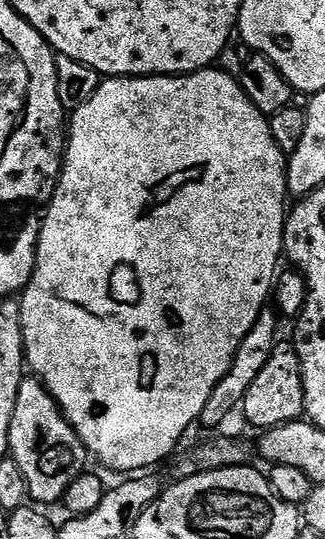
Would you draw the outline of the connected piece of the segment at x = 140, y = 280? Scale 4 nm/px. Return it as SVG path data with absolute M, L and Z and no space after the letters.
M205 68L205 69L203 69L203 70L196 70L196 71L194 71L194 73L192 73L192 74L178 74L178 75L175 75L175 76L129 76L129 77L127 77L127 78L117 78L117 77L115 77L115 76L108 76L108 77L105 77L105 78L104 78L104 79L103 79L103 81L101 81L101 84L100 84L100 87L99 87L99 88L98 88L98 92L94 92L94 96L90 96L90 100L86 100L86 104L82 104L82 108L78 108L78 109L77 109L77 110L75 110L75 111L74 111L74 113L73 113L73 114L72 114L72 115L71 115L71 118L70 118L70 133L69 133L69 134L68 134L68 135L67 135L67 138L66 138L66 153L65 153L65 155L64 155L64 169L63 169L63 170L61 170L61 172L60 172L60 180L59 180L59 182L57 182L57 184L56 184L56 190L55 190L55 191L54 191L54 193L52 193L52 200L51 200L51 202L49 202L49 203L48 203L48 205L47 205L47 207L46 207L46 209L45 209L45 211L44 211L44 213L43 213L43 215L42 215L42 221L41 221L41 223L40 223L40 239L39 239L39 240L38 240L38 244L37 244L37 245L36 245L36 263L35 263L35 264L34 264L34 272L33 272L33 273L32 273L32 278L31 278L31 279L30 279L30 281L28 281L28 284L27 284L27 286L25 286L25 287L24 287L24 289L23 289L23 291L22 291L22 293L21 293L21 294L20 294L20 295L19 295L19 298L18 298L18 301L19 301L19 304L20 304L20 323L21 323L21 324L22 324L22 336L23 336L23 337L24 337L24 357L25 357L25 359L26 359L26 366L27 366L27 369L28 369L28 370L29 370L29 371L31 371L31 373L32 373L32 374L33 374L33 375L35 375L35 377L37 377L37 378L39 378L39 379L40 379L40 381L41 381L41 382L43 382L43 384L44 384L44 386L45 386L45 387L46 387L46 388L47 388L47 389L48 389L48 390L49 390L49 392L51 392L51 394L52 394L52 398L53 398L53 400L54 400L54 401L55 401L55 402L56 402L56 403L57 403L57 404L59 404L59 405L60 405L60 410L61 410L61 412L63 412L63 413L64 413L64 418L65 418L65 419L66 419L66 420L67 420L67 421L68 421L68 423L70 423L70 425L72 425L72 427L73 427L73 428L74 428L74 432L78 432L78 436L79 436L79 437L80 437L80 439L81 439L81 440L82 440L82 444L83 444L83 445L84 445L84 446L85 446L85 447L86 447L86 449L88 449L88 452L89 452L89 455L91 455L91 457L92 457L92 458L93 458L93 459L95 459L95 461L96 461L96 458L97 458L97 460L98 460L98 461L100 461L100 462L101 462L101 464L102 464L102 465L104 465L104 466L109 466L109 468L110 468L110 469L112 469L112 470L132 470L132 471L128 471L128 472L144 472L144 471L147 471L147 470L144 470L144 469L146 469L146 468L147 468L147 466L156 466L156 465L158 465L158 464L159 464L159 462L160 462L160 461L162 461L162 460L163 460L163 458L168 458L168 457L169 457L169 458L168 458L168 459L171 459L171 458L172 458L172 457L173 457L173 455L175 455L175 454L176 454L176 453L177 453L177 450L176 450L176 445L178 445L178 444L179 444L179 442L180 442L180 441L182 441L182 440L183 440L183 438L184 438L184 433L186 433L186 432L187 432L187 430L188 430L188 429L190 429L190 428L191 428L191 426L192 426L192 425L193 425L193 426L194 426L194 427L195 427L195 426L196 426L196 425L197 425L197 423L199 423L199 421L200 421L200 413L201 413L201 412L202 412L202 408L206 408L206 400L210 400L210 392L214 392L214 388L215 388L215 387L216 387L216 385L218 385L218 383L219 383L219 382L220 382L220 381L221 381L221 380L222 380L222 376L226 376L226 372L230 372L230 368L231 368L231 367L232 367L232 361L233 361L233 360L234 360L234 356L235 356L235 355L236 355L236 353L237 353L237 352L238 352L238 344L242 344L242 340L246 340L246 332L250 332L250 328L254 328L254 320L258 320L258 316L259 316L259 315L260 315L260 313L262 313L262 312L263 312L263 311L264 311L264 310L265 310L265 309L266 309L266 307L267 307L267 306L268 306L268 305L269 305L269 302L270 302L270 295L271 295L271 294L272 294L272 293L273 293L273 290L274 290L274 283L275 283L275 281L276 281L276 279L277 279L277 277L278 277L278 271L279 271L279 270L280 270L280 269L281 269L281 266L280 266L280 258L281 258L281 262L282 262L282 255L283 255L283 254L284 254L284 220L285 220L285 217L286 217L286 205L285 205L285 206L284 206L284 201L286 201L286 200L288 200L288 201L289 201L289 198L290 198L290 195L289 195L289 192L288 192L288 176L287 176L287 173L286 173L286 155L284 155L284 153L282 153L282 152L281 152L281 151L280 151L280 149L279 149L279 148L278 148L278 144L274 144L274 136L273 136L273 135L272 135L272 133L271 133L271 132L270 132L270 124L269 124L269 123L268 123L268 118L267 118L267 117L266 117L266 115L265 115L265 114L263 114L263 113L262 113L262 112L258 112L258 108L254 108L254 104L253 104L253 103L252 103L252 102L251 102L251 101L250 101L250 100L249 100L249 98L248 98L248 97L247 97L247 96L246 96L246 92L245 92L245 91L244 91L244 89L242 89L242 88L241 88L241 87L240 87L240 83L239 83L239 81L237 81L237 79L236 79L236 78L235 78L235 77L232 77L232 76L231 76L231 74L227 74L227 73L226 73L226 72L225 72L225 71L224 71L224 70L222 70L222 69L219 69L219 68Z

